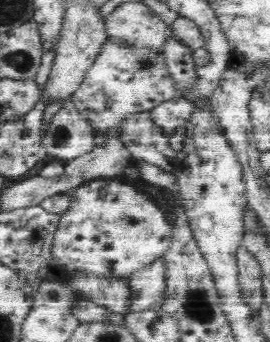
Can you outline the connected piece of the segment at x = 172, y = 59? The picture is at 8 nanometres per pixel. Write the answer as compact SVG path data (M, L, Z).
M173 36L169 37L163 46L165 58L167 58L167 67L170 71L171 77L177 82L179 90L185 85L191 83L193 77L193 69L195 63L192 59L192 51L185 46L173 40Z

